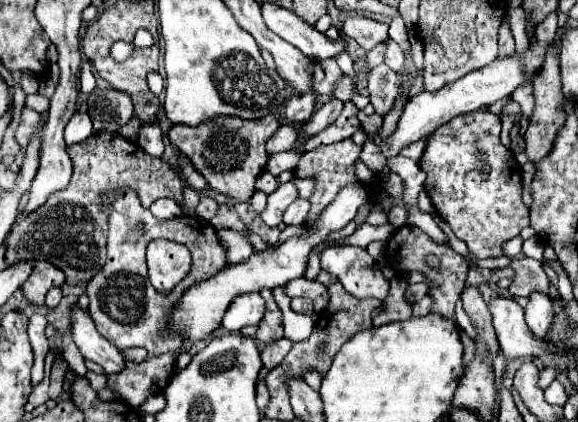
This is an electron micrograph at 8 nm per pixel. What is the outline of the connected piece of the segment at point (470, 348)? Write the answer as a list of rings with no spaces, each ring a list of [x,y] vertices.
[[[460,329],[460,341],[464,343],[464,369],[468,369],[468,363],[472,361],[472,357],[476,357],[476,345],[462,329]]]

